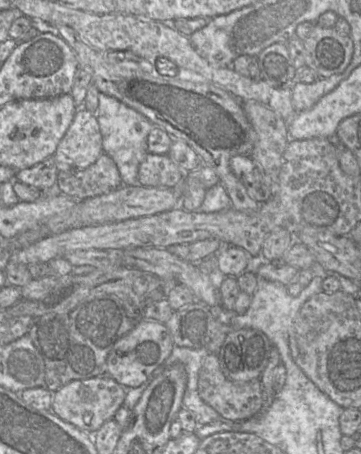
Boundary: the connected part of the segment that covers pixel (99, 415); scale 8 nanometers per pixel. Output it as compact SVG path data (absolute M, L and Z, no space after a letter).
M107 374L74 380L53 393L51 411L60 419L92 436L105 422L114 418L124 403L126 390Z

